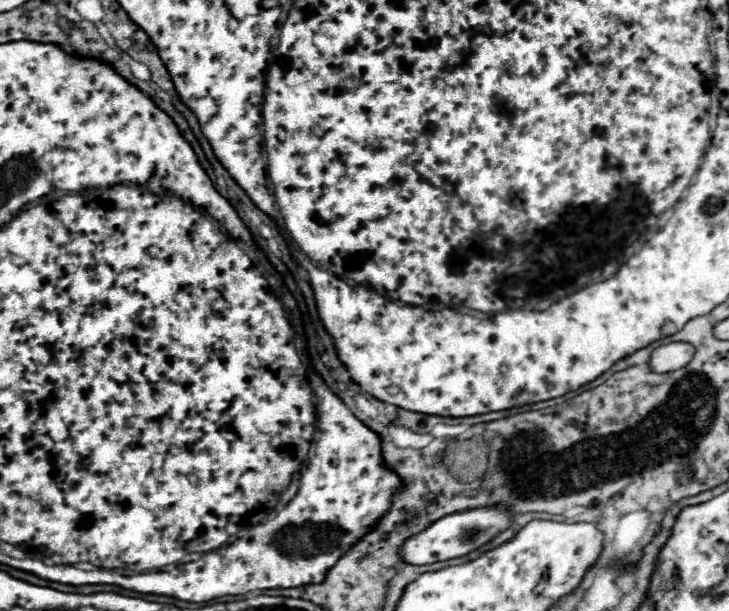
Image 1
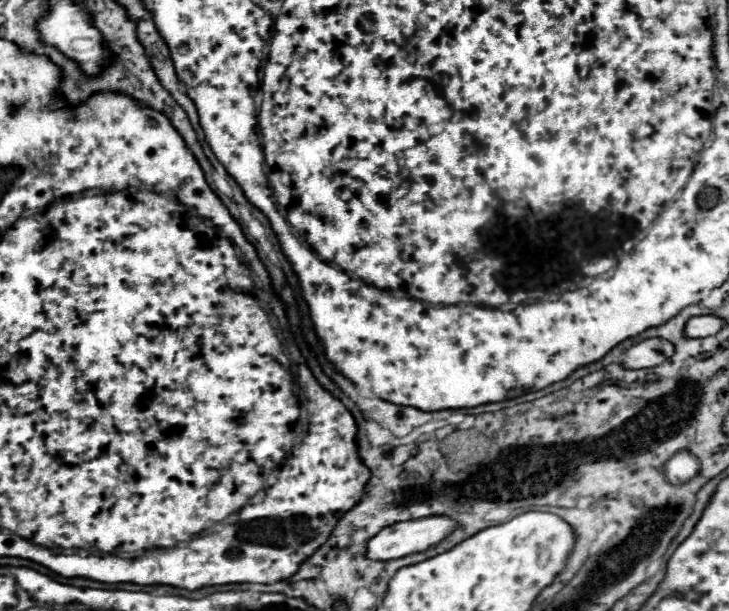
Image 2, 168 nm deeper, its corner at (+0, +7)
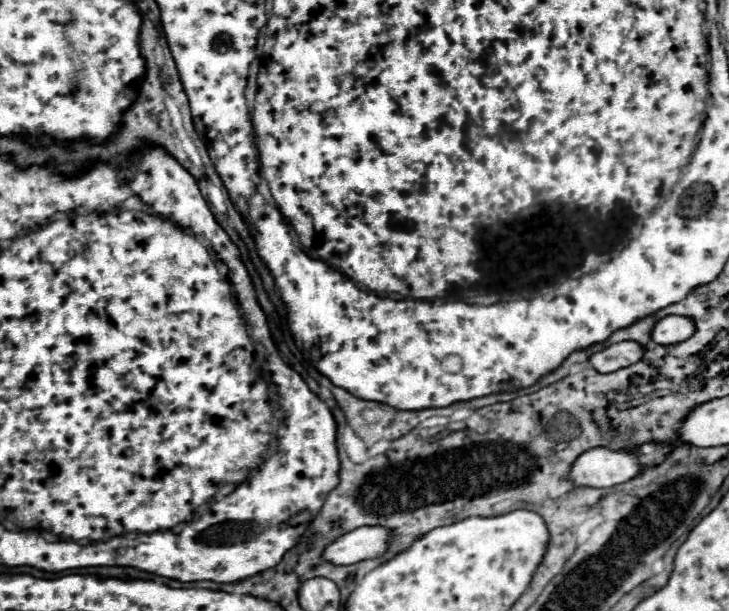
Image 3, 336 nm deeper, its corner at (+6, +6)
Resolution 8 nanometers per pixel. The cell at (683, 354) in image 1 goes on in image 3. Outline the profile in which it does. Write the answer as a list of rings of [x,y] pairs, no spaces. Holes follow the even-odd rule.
[[[617,342],[617,344],[611,344],[611,346],[591,354],[589,364],[597,372],[605,374],[605,372],[615,372],[619,368],[631,366],[631,364],[639,362],[641,356],[643,356],[643,348],[637,342]]]

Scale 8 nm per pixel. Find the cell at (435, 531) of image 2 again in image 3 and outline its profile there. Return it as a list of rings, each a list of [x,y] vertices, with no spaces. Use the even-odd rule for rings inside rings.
[[[361,526],[325,546],[323,558],[335,566],[377,558],[383,554],[383,546],[387,546],[389,536],[391,534],[387,534],[383,526]]]

